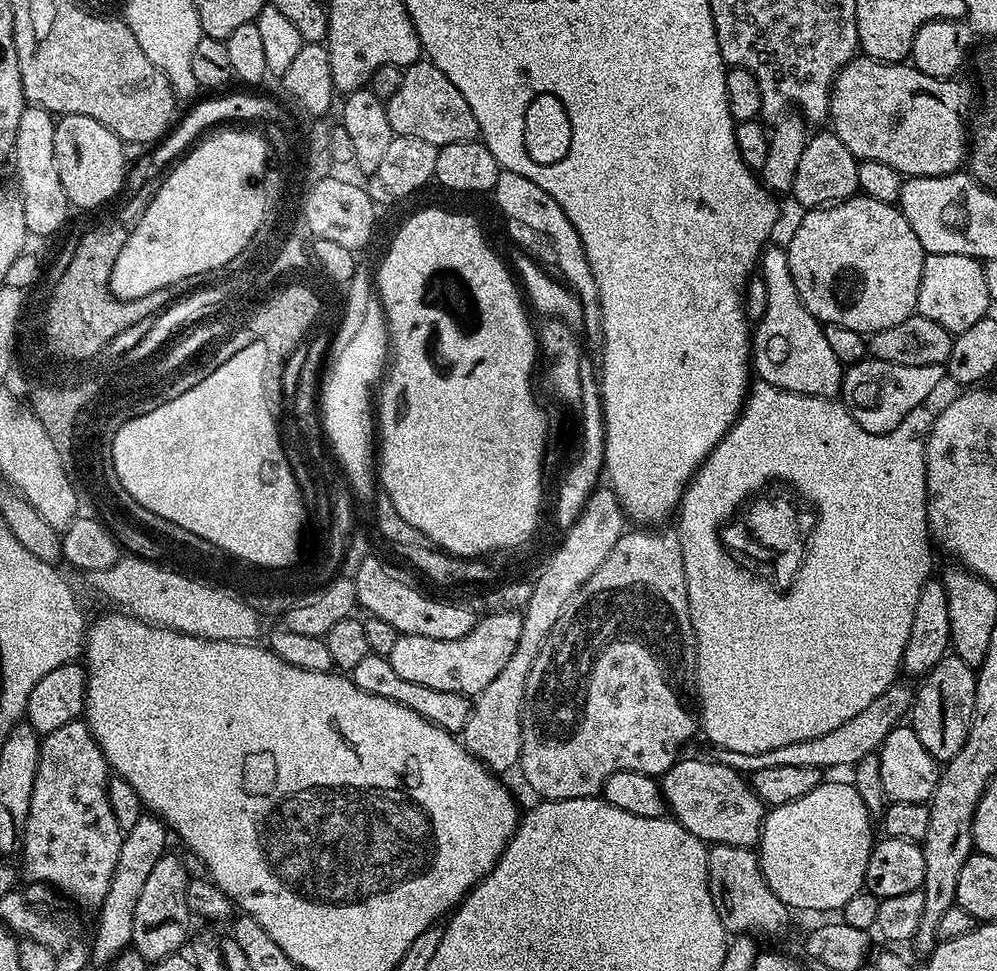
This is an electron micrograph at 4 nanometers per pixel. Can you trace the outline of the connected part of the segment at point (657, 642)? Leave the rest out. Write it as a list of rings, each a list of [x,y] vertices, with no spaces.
[[[631,530],[625,531],[620,536],[614,548],[610,550],[610,554],[606,556],[606,560],[602,562],[598,570],[595,570],[587,582],[581,586],[572,601],[566,606],[565,612],[558,622],[554,625],[552,632],[546,638],[545,645],[542,646],[541,652],[537,656],[537,660],[533,662],[533,668],[529,672],[528,681],[525,688],[524,712],[521,714],[521,754],[518,763],[518,771],[524,775],[524,780],[537,792],[537,797],[545,800],[569,800],[570,798],[590,798],[591,796],[600,796],[604,791],[604,783],[606,778],[610,778],[610,774],[618,774],[618,770],[630,770],[631,772],[641,772],[653,778],[663,776],[666,770],[670,770],[670,766],[674,766],[678,757],[681,755],[680,747],[691,738],[695,732],[698,732],[698,712],[694,707],[694,681],[696,678],[696,635],[692,629],[690,622],[690,610],[688,609],[688,579],[684,573],[682,566],[682,546],[680,538],[675,531],[660,532],[664,530]]]

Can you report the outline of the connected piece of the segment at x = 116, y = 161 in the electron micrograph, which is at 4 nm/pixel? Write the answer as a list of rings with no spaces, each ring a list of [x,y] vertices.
[[[70,114],[56,120],[54,162],[69,205],[96,208],[119,194],[124,184],[124,148],[111,130],[102,122],[94,122],[94,118],[86,118],[86,114]]]

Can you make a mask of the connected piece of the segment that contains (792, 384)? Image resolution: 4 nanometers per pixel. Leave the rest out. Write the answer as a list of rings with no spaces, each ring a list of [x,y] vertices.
[[[765,247],[758,265],[759,279],[764,280],[766,286],[766,308],[754,328],[752,337],[751,367],[754,369],[761,381],[765,384],[773,384],[787,392],[802,394],[803,396],[822,396],[825,398],[836,398],[841,395],[844,386],[845,365],[834,358],[834,350],[826,342],[824,333],[825,325],[813,318],[810,310],[802,302],[798,294],[798,286],[794,286],[794,278],[790,274],[790,262],[788,253],[783,247]]]

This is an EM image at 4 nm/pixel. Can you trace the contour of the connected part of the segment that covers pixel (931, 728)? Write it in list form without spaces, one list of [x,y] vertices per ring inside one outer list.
[[[946,654],[935,664],[928,675],[919,681],[914,692],[910,727],[918,734],[922,746],[930,750],[937,762],[947,762],[962,750],[972,725],[974,698],[976,697],[976,672],[962,658]]]

